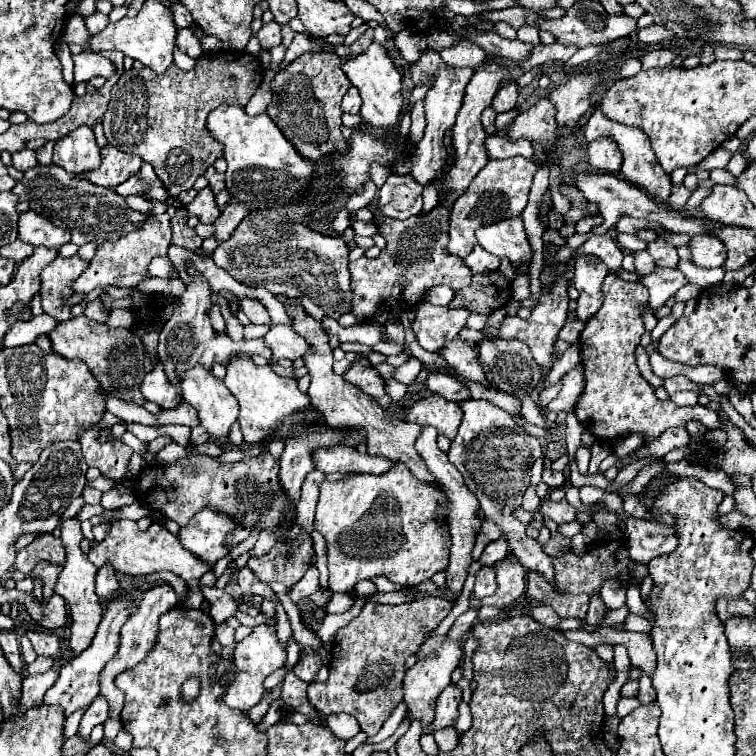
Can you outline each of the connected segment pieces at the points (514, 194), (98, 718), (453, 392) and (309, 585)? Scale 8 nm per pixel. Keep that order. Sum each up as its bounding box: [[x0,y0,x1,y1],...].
[[449,156,541,258],[77,696,109,740],[427,372,471,402],[289,568,319,602]]

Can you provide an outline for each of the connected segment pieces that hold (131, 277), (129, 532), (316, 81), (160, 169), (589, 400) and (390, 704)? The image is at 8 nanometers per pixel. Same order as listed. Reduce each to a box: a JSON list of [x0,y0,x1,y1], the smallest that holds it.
[[71,212,171,294],[89,520,211,609],[267,50,351,160],[103,52,263,194],[575,274,723,444],[307,596,451,736]]

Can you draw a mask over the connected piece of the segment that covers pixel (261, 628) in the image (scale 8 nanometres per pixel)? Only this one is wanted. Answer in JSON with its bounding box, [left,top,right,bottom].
[225,624,287,710]

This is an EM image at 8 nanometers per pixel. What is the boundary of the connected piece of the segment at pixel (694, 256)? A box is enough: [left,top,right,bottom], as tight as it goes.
[689,234,725,268]

